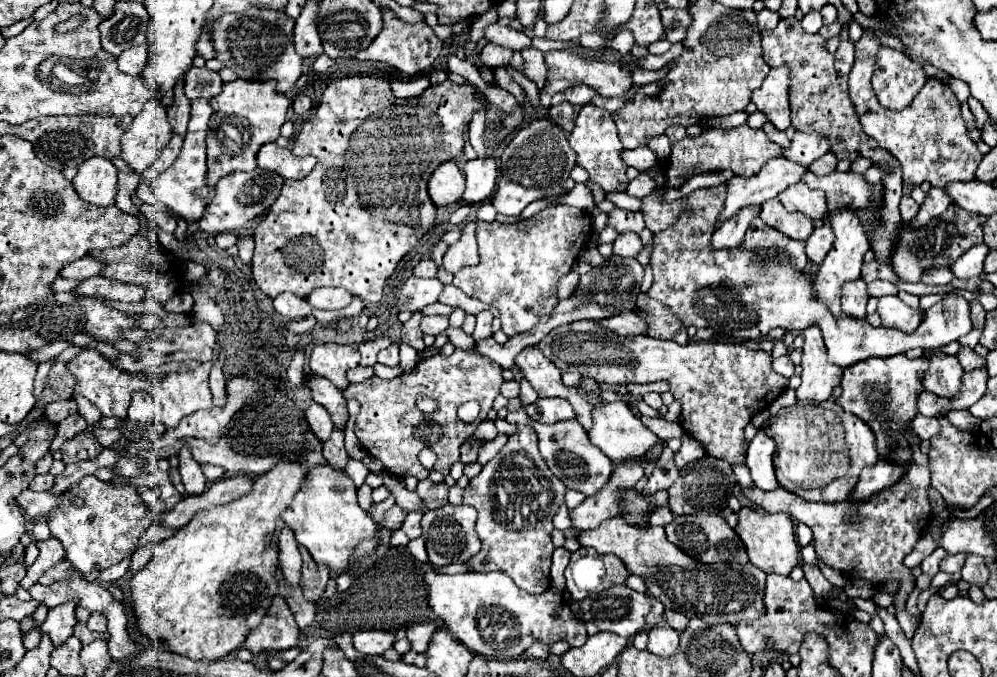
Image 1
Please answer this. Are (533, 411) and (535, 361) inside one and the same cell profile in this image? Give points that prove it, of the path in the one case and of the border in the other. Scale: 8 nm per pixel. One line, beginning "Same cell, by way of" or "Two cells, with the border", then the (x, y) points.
Two cells, with the border (540, 397), (559, 397), (562, 399), (569, 400), (569, 402), (572, 404), (572, 409), (574, 410), (576, 419)

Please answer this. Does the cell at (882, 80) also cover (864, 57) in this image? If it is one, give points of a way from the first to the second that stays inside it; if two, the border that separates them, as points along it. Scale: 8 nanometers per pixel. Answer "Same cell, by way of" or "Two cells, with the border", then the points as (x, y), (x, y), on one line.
Two cells, with the border (883, 47), (877, 54), (872, 87), (877, 100), (885, 108), (890, 108), (891, 110), (906, 108), (925, 85), (928, 77)

